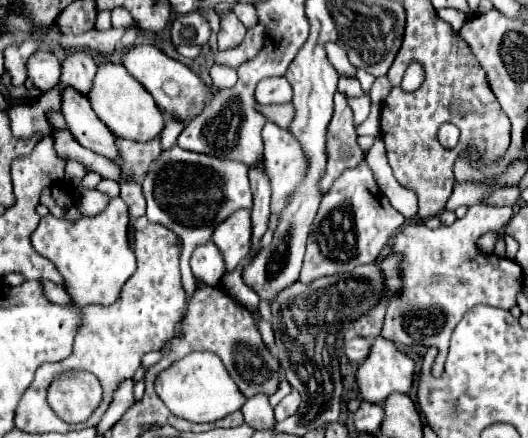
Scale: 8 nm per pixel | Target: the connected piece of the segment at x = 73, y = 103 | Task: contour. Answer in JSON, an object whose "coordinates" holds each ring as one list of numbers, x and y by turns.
{"coordinates":[[66,90,64,102,62,102,62,114,68,122,70,132,74,138,88,150,102,154,110,160,118,160,120,152,116,148,116,136,112,130,96,116,86,96,80,96,78,92]]}

